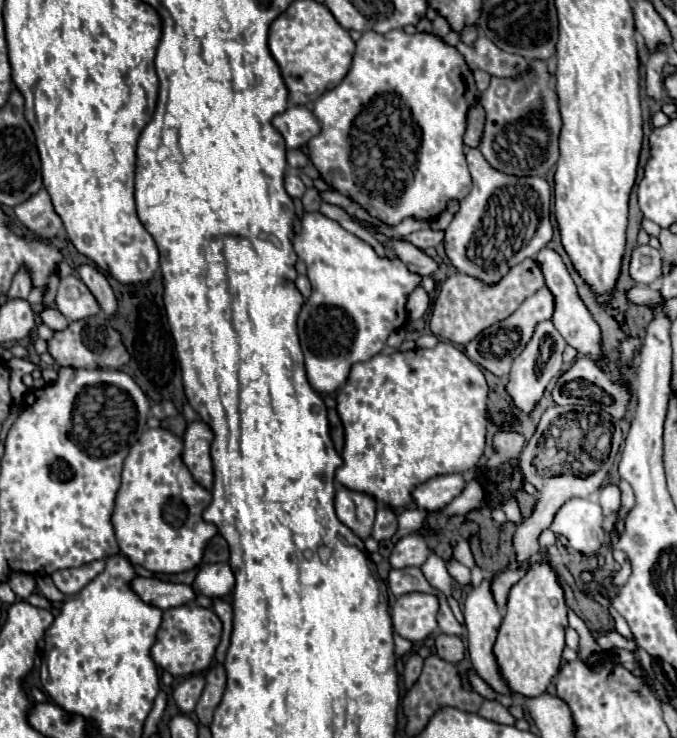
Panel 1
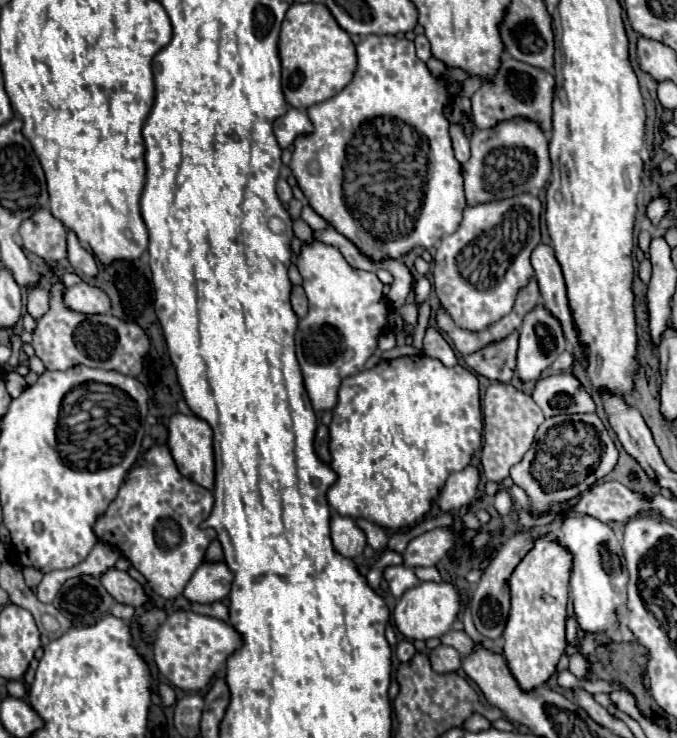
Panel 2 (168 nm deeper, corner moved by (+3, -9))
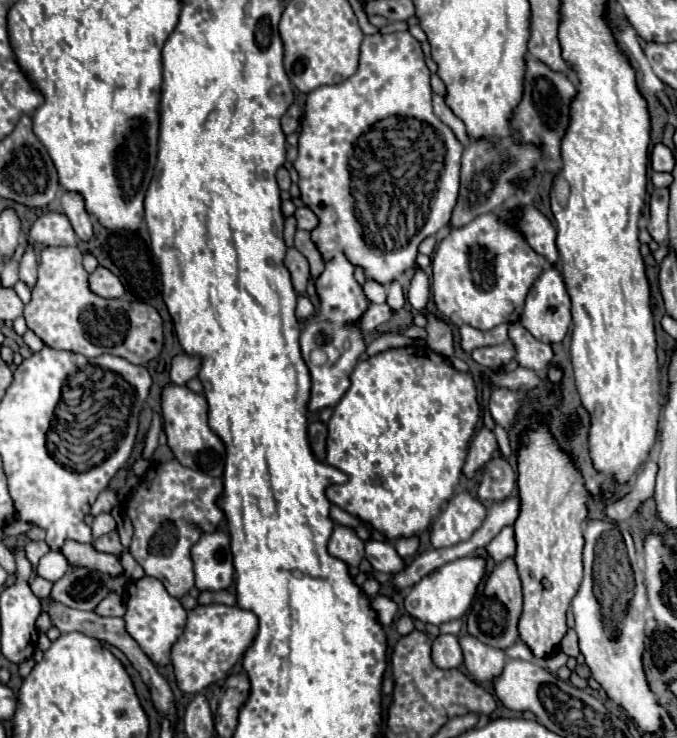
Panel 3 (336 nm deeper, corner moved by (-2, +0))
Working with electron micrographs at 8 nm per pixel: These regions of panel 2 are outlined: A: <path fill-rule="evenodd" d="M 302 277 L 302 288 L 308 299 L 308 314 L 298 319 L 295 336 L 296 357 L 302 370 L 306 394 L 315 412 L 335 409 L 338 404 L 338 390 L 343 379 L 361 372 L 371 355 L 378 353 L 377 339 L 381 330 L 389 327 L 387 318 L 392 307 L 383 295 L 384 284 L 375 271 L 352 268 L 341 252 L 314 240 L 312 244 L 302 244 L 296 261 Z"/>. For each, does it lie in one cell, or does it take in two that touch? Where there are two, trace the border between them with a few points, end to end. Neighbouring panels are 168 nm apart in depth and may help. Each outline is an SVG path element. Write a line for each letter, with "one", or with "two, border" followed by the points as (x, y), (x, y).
A: one

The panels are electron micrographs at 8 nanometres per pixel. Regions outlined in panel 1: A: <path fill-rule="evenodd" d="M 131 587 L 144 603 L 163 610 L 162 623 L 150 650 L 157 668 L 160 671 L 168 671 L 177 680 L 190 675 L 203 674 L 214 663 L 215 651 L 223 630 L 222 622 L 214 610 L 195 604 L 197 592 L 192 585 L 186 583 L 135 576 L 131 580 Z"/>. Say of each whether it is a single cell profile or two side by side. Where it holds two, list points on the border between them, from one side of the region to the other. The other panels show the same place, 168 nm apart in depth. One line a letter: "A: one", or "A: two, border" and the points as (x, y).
A: two, border (193, 602), (172, 606), (163, 610)

